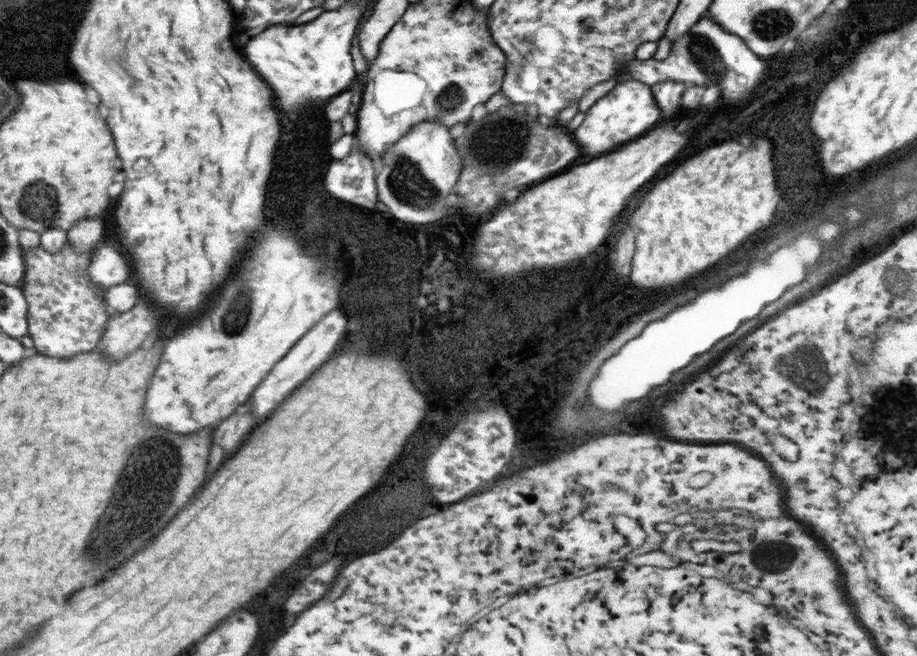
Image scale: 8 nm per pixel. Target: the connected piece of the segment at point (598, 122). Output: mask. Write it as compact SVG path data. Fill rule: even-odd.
M632 79L624 84L616 84L604 97L597 100L586 112L585 119L574 131L574 138L582 146L582 154L586 156L602 156L618 146L640 138L661 123L661 107L657 105L653 91L646 83Z

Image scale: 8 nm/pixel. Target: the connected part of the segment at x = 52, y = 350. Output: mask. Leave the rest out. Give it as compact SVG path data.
M104 241L94 244L89 252L83 254L74 252L74 248L70 244L68 242L62 252L56 255L48 252L43 246L40 249L26 251L28 271L22 287L30 303L30 334L38 352L54 358L72 358L78 354L84 354L84 352L98 350L108 328L108 321L114 314L104 300L102 286L98 288L98 282L92 282L92 276L90 276L90 263L94 261L94 255L98 249L104 246Z

